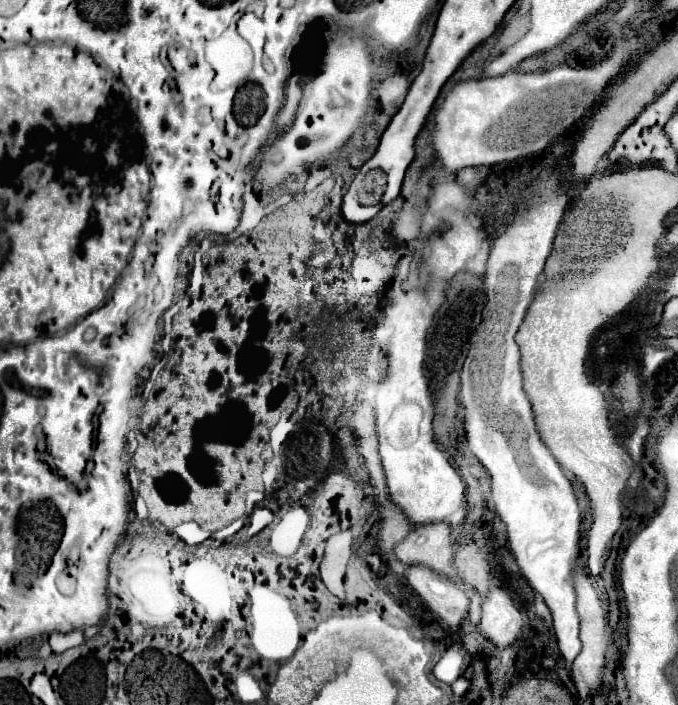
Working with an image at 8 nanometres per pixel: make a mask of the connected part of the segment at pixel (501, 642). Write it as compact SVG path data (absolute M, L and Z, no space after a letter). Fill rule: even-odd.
M492 588L482 604L482 620L478 624L480 634L494 646L508 648L520 634L522 624L522 614L510 596L500 588Z

